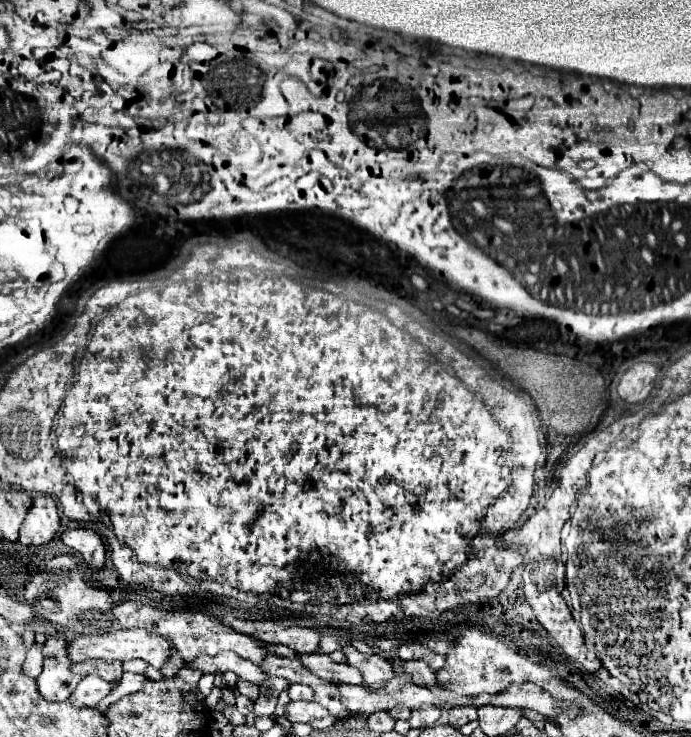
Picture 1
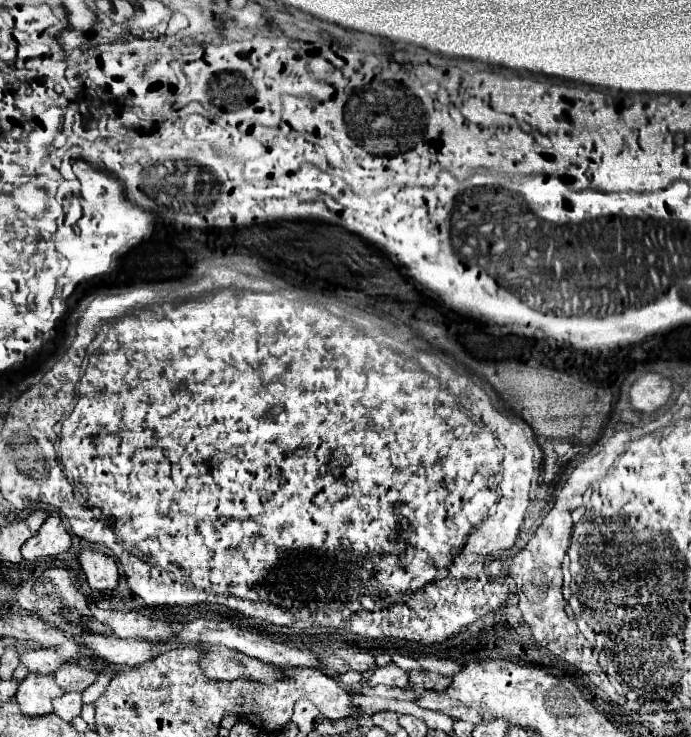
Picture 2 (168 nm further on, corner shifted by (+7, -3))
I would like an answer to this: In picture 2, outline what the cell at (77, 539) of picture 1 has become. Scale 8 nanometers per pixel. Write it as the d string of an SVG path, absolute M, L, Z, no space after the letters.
M86 547L80 553L80 565L88 577L88 585L94 591L112 591L118 587L120 573L112 557L106 557L104 553Z

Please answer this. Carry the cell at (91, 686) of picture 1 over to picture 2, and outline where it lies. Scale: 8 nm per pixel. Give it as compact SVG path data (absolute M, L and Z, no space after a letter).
M64 693L62 697L52 701L54 713L64 719L64 721L72 721L74 717L80 715L82 709L82 701L80 701L80 693Z

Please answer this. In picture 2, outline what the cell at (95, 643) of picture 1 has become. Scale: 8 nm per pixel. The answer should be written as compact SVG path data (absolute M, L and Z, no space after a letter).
M32 649L32 651L24 651L24 653L20 653L20 663L30 673L36 673L36 675L46 675L46 673L56 671L58 667L64 667L64 661L52 649Z

